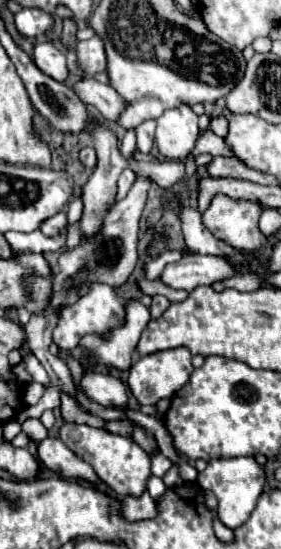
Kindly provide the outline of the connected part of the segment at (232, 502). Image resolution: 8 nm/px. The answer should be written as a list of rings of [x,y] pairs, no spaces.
[[[235,457],[235,459],[211,459],[207,463],[207,469],[199,473],[197,485],[201,489],[209,489],[215,493],[217,501],[219,501],[219,509],[217,509],[217,517],[219,521],[229,527],[229,529],[237,529],[239,525],[243,525],[247,521],[247,517],[251,515],[251,511],[257,505],[259,495],[263,493],[263,485],[265,485],[265,473],[263,469],[257,465],[257,461],[253,457]]]

